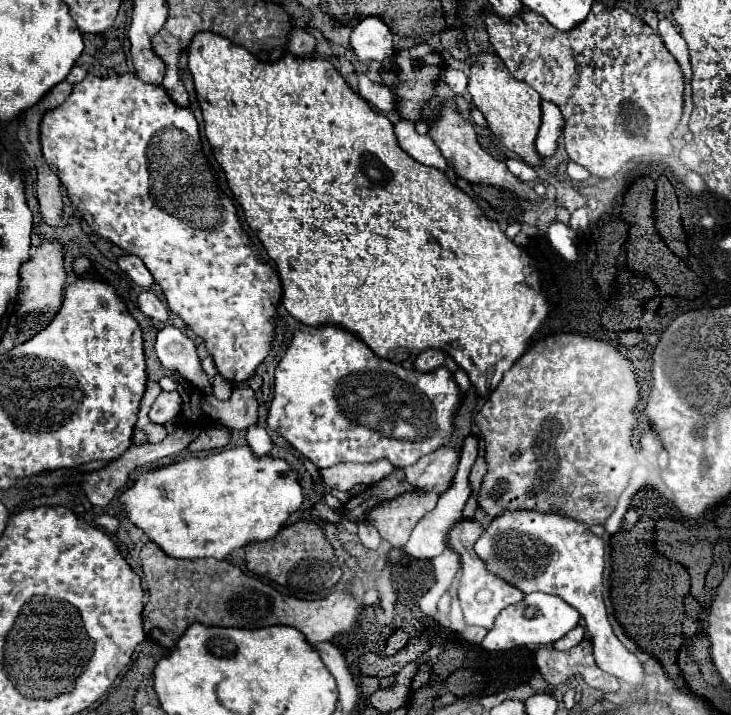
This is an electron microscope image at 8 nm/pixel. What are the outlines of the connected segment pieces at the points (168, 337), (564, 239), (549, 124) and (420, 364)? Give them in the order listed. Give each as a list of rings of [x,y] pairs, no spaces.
[[[167,325],[158,331],[156,335],[156,353],[160,363],[170,369],[172,373],[178,373],[206,395],[212,395],[212,384],[208,379],[198,353],[196,345],[190,337],[173,325]]]
[[[552,223],[548,233],[546,233],[546,239],[552,247],[552,251],[566,259],[566,261],[576,261],[578,259],[578,247],[576,247],[576,233],[564,225],[564,223]]]
[[[542,101],[542,125],[536,137],[536,151],[542,157],[550,157],[556,153],[562,129],[564,129],[564,119],[558,105]]]
[[[426,349],[426,351],[422,351],[422,353],[414,359],[414,367],[416,367],[418,371],[434,371],[434,369],[440,367],[440,365],[448,367],[450,371],[456,371],[456,369],[458,369],[456,361],[454,361],[448,353],[440,353],[440,349]]]

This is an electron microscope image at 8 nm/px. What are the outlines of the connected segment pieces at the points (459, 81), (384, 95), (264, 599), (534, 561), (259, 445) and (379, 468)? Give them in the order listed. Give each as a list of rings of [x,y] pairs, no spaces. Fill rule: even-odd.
[[[446,69],[446,81],[450,85],[450,89],[456,93],[456,95],[462,95],[468,87],[468,77],[462,73],[462,71],[454,71],[454,69]]]
[[[366,75],[358,77],[358,95],[364,97],[372,107],[376,107],[378,111],[394,111],[394,97],[390,93],[390,89],[382,83],[372,83]]]
[[[154,541],[142,547],[140,563],[150,593],[150,601],[144,605],[144,633],[150,641],[164,647],[172,647],[192,623],[242,629],[290,625],[302,631],[308,643],[316,645],[330,641],[338,633],[348,633],[356,625],[362,605],[366,605],[364,599],[356,599],[348,589],[330,591],[318,601],[288,597],[260,579],[248,577],[228,561],[174,559],[154,545]]]
[[[506,511],[492,519],[482,537],[474,545],[474,553],[488,565],[488,569],[502,577],[506,583],[516,585],[522,593],[550,593],[562,597],[574,607],[584,623],[594,647],[596,665],[622,681],[642,685],[644,667],[634,653],[630,653],[614,635],[602,594],[602,578],[605,565],[605,547],[602,537],[594,535],[590,527],[578,519],[562,517],[556,513],[538,511]]]
[[[260,425],[248,427],[246,439],[248,439],[250,449],[252,449],[254,453],[258,453],[260,457],[262,457],[262,455],[268,455],[270,449],[272,449],[272,439],[270,439],[270,435],[266,433],[266,429],[260,427]]]
[[[376,461],[372,465],[360,463],[340,463],[322,471],[322,477],[328,487],[338,491],[350,491],[354,485],[376,483],[392,473],[392,465],[388,461]]]

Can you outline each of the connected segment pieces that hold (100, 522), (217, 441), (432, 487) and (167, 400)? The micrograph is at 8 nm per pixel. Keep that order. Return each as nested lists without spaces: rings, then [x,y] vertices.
[[[103,515],[96,517],[93,524],[97,527],[105,528],[110,534],[115,535],[120,524],[120,520],[117,515]]]
[[[212,425],[204,431],[200,431],[200,435],[190,443],[190,451],[206,451],[206,449],[220,449],[226,447],[230,443],[230,433],[226,427],[222,425]]]
[[[454,447],[436,449],[434,453],[422,457],[422,461],[404,469],[406,481],[424,491],[442,493],[448,489],[456,473],[458,461],[460,461],[460,453]]]
[[[162,391],[150,409],[150,419],[154,423],[168,423],[178,415],[180,407],[182,407],[182,399],[178,391],[172,391],[172,393]]]

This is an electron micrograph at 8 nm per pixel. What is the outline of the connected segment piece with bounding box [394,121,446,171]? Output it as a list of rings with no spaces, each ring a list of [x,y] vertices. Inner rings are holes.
[[[396,121],[394,131],[396,131],[400,147],[408,155],[412,155],[414,159],[422,161],[428,167],[436,167],[440,171],[446,171],[446,159],[436,149],[436,143],[432,141],[430,135],[418,135],[414,125],[410,125],[408,121]]]

